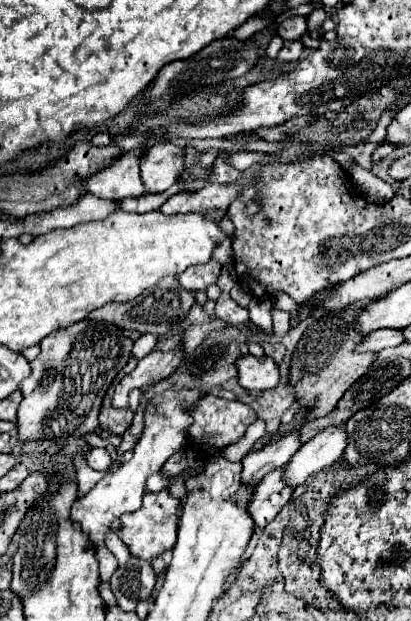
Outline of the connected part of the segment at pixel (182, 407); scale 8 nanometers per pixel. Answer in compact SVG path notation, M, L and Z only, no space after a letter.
M179 389L179 391L165 391L163 395L157 395L149 401L145 409L145 429L139 439L139 443L133 449L133 459L127 463L121 463L113 473L105 475L87 495L79 497L71 507L71 521L81 523L83 531L89 535L91 543L95 545L97 561L99 561L99 575L101 581L109 583L111 573L117 569L117 559L113 553L105 547L105 533L109 531L109 525L113 519L117 519L123 513L137 511L141 507L141 499L145 493L145 481L149 475L157 473L163 463L177 451L183 451L189 443L189 427L191 427L191 415L189 411L195 409L197 401L205 393L201 389Z

